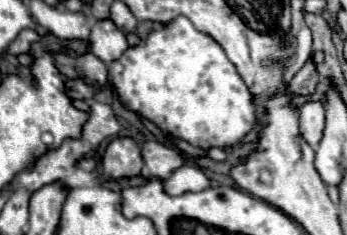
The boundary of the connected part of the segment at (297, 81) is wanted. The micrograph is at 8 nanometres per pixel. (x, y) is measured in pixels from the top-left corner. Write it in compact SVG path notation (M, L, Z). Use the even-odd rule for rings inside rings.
M309 56L309 60L303 64L303 68L289 82L287 94L289 96L311 96L315 92L319 80L321 80L321 76L313 64L313 58Z

